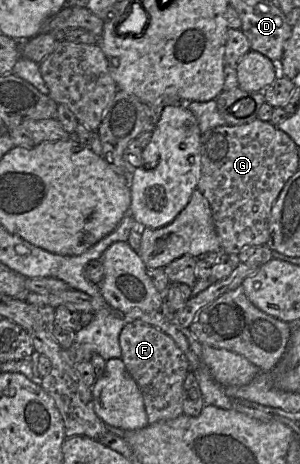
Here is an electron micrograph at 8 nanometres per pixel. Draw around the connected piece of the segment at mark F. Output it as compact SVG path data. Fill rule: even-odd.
M134 320L123 327L119 342L121 360L142 392L148 423L172 420L182 415L183 384L190 367L175 341L159 329L141 320Z

